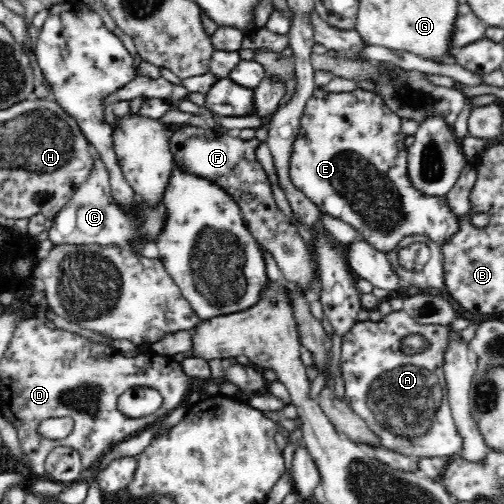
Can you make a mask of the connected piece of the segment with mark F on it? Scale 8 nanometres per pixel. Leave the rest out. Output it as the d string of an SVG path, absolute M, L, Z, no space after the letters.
M222 127L220 130L218 132L210 128L207 130L208 136L200 134L199 139L180 144L177 148L174 146L172 156L175 166L189 176L212 182L234 199L245 226L253 234L253 238L274 257L285 278L307 289L314 263L310 260L309 252L296 227L276 205L272 184L256 158L260 140L256 137L243 140L236 132Z

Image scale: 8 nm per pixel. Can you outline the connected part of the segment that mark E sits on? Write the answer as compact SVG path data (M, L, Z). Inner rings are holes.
M315 88L312 94L310 94L310 98L308 98L304 104L302 116L299 120L298 132L296 132L294 142L292 142L292 148L290 148L290 154L288 154L288 160L286 160L286 174L289 177L290 183L298 192L312 201L322 214L340 219L342 222L352 226L352 228L362 236L362 242L364 244L384 255L388 254L388 252L394 252L396 248L401 248L402 242L406 240L405 238L412 235L426 236L430 242L436 242L436 244L441 244L442 246L444 246L444 244L450 244L450 242L454 240L454 236L460 234L462 218L465 217L458 215L458 213L454 212L454 209L450 207L448 194L435 196L426 195L426 193L418 191L418 188L412 183L408 172L407 147L404 145L405 135L400 133L402 120L403 119L384 102L379 92L372 92L364 89L355 89L351 92L328 92L324 91L322 88Z

